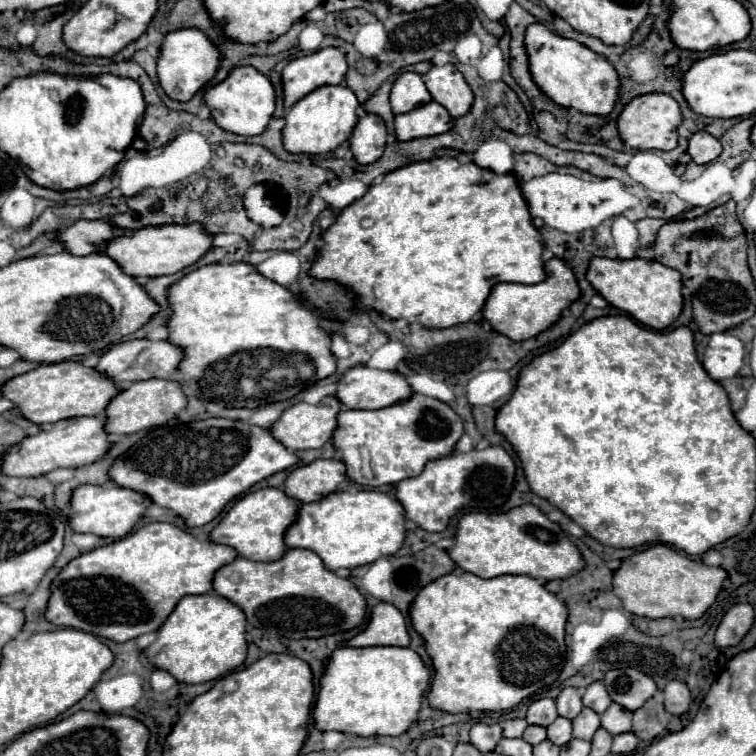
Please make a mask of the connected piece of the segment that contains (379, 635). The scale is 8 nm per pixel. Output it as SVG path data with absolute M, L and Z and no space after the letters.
M378 603L372 609L370 623L362 633L348 641L350 647L372 647L372 645L410 645L410 633L404 615L392 603Z

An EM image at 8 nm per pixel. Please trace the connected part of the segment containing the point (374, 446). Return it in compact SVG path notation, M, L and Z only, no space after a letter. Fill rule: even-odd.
M414 395L408 401L378 411L350 409L338 413L338 429L332 441L342 453L352 481L380 487L386 483L396 485L402 479L420 475L428 461L452 453L462 433L462 419L450 409L450 405L434 397Z

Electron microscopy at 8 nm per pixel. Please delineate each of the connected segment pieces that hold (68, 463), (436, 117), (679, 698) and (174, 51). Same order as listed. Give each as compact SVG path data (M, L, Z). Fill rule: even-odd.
M106 415L74 417L74 419L58 421L54 427L44 429L38 435L26 437L20 443L20 447L14 445L10 449L10 453L4 455L2 475L38 477L38 475L50 473L60 467L84 467L84 465L96 463L100 459L106 459L112 443L108 441L108 433L104 429L104 423L106 423Z
M430 101L408 113L396 115L396 119L394 119L394 129L396 129L398 141L412 141L412 139L420 139L420 137L440 135L440 133L450 131L452 125L454 125L454 119L436 101Z
M670 681L664 689L664 707L670 715L682 715L690 707L690 691L682 681Z
M178 29L166 35L158 59L158 77L166 95L174 101L190 101L218 71L222 55L210 37L200 29Z

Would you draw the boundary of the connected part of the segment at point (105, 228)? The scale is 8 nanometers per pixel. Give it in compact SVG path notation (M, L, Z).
M76 221L58 233L58 241L72 255L100 253L114 237L118 233L110 221Z

